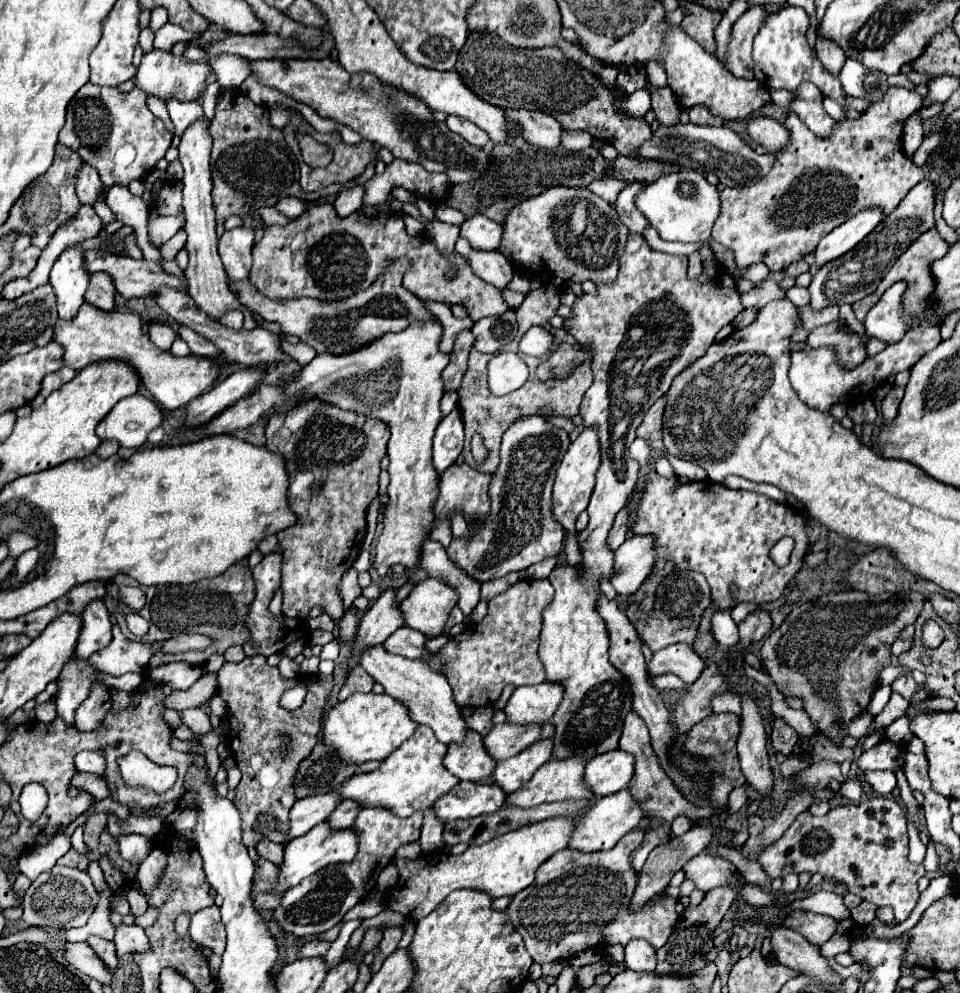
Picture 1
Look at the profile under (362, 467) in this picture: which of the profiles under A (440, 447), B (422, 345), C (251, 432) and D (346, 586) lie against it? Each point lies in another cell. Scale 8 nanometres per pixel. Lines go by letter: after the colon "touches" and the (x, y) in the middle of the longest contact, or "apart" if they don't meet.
A: apart
B: touches (341, 409)
C: touches (264, 433)
D: touches (337, 587)

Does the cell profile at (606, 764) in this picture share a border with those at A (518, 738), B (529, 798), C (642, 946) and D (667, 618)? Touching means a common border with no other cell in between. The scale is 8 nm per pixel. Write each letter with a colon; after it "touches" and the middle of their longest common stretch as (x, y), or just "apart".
A: apart
B: touches (583, 776)
C: apart
D: apart

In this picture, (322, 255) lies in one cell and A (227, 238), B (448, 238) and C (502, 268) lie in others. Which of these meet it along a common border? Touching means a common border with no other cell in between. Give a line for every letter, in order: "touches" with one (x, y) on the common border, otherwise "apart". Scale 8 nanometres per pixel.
A: touches (252, 261)
B: touches (437, 246)
C: touches (475, 273)

